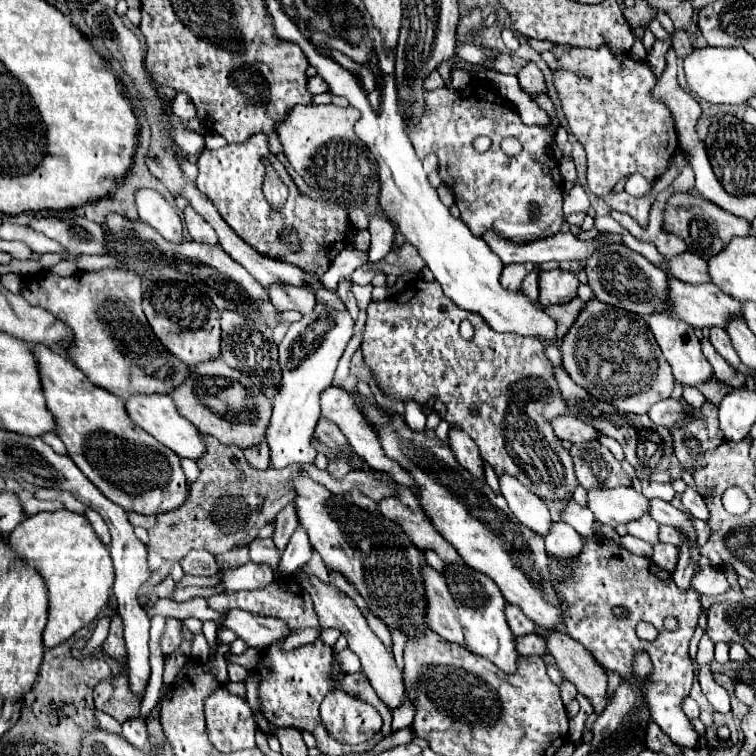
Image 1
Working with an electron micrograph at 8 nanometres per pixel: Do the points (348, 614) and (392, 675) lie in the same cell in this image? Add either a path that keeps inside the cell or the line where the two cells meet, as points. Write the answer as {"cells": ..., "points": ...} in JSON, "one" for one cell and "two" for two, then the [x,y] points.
{"cells":"one","points":[[360,626]]}

